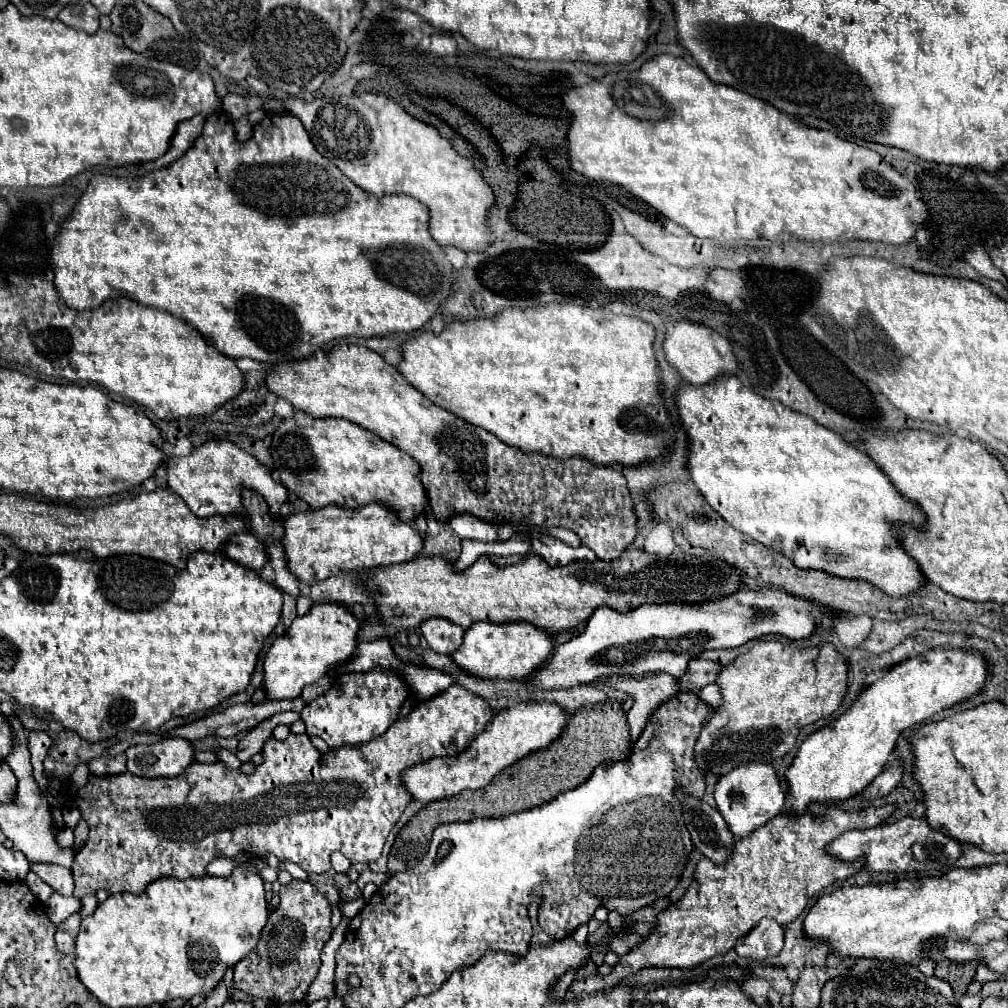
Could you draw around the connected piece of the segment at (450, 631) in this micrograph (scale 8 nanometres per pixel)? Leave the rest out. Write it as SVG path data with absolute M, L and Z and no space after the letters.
M431 618L421 624L421 634L427 640L429 648L447 656L449 652L455 652L455 648L459 648L463 640L463 632L465 632L463 628L443 618Z

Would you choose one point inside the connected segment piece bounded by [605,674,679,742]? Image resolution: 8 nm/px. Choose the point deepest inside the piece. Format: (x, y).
(650, 692)

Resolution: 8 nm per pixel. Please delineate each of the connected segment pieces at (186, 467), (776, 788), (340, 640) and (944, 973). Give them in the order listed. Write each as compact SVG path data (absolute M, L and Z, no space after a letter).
M209 440L201 446L195 446L189 456L171 456L165 462L167 486L177 492L195 512L195 516L213 516L213 514L243 514L241 506L241 488L255 488L267 504L269 512L279 514L281 506L287 502L287 490L279 484L269 468L257 462L251 454L237 448L227 440Z
M741 764L733 768L727 776L721 776L715 784L715 802L721 816L727 820L731 832L737 838L749 836L755 828L763 826L783 810L785 790L777 776L777 770L771 764Z
M313 604L305 616L297 616L287 634L277 638L265 658L265 690L267 698L297 698L303 686L323 678L333 666L351 660L357 648L359 622L343 604Z
M943 960L935 966L935 976L941 980L947 980L955 992L965 992L967 986L975 978L975 968L977 968L977 962L957 964L951 960L947 960L947 962Z

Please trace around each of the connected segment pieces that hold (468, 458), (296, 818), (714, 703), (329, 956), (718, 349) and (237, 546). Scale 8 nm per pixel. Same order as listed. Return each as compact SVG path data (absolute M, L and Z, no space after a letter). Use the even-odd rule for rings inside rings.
M341 344L333 348L333 356L325 354L317 358L311 356L281 362L267 372L265 384L269 392L289 400L297 410L313 418L345 418L377 434L389 444L395 444L399 450L415 458L421 466L421 480L427 490L433 514L439 518L451 518L453 514L471 514L493 524L513 520L541 528L563 526L573 530L581 538L583 546L591 548L601 560L619 558L635 538L637 524L633 504L621 472L615 472L609 466L595 466L593 462L579 456L553 458L539 452L523 452L515 446L507 446L491 432L477 428L435 406L407 380L403 380L391 364L387 364L379 354L371 352L365 346Z
M453 684L449 686L445 692L433 696L431 700L421 700L405 718L399 718L395 720L395 724L391 724L391 728L367 742L367 744L355 744L355 746L339 746L339 748L331 748L329 752L319 752L307 734L289 734L287 740L275 740L275 738L267 738L265 740L265 746L263 746L263 764L257 766L257 770L247 776L239 770L231 770L227 766L221 766L221 764L199 764L199 762L193 762L189 764L189 768L185 768L183 774L179 774L177 778L139 778L139 776L133 776L129 772L121 774L121 776L105 776L105 778L89 778L87 786L81 788L81 790L71 790L69 794L69 800L73 804L79 806L81 810L81 816L87 820L89 824L89 838L85 842L85 846L77 852L75 856L75 862L73 862L73 878L75 878L75 890L73 890L73 896L75 898L83 898L83 896L89 896L89 894L97 894L97 890L107 890L109 894L121 894L121 892L131 892L131 894L137 894L137 892L143 892L143 888L147 888L147 884L159 880L159 878L181 878L181 880L187 880L187 878L201 878L203 874L207 876L207 864L217 858L217 856L223 856L223 858L235 858L237 854L251 854L255 858L265 858L267 854L275 854L281 862L289 860L297 866L301 866L305 872L309 874L321 874L321 872L329 872L331 870L331 862L329 862L329 856L333 850L339 850L345 858L349 858L351 862L359 862L359 864L371 864L375 860L381 858L381 852L383 852L383 844L387 840L387 834L391 832L391 828L395 826L395 822L399 820L399 816L403 814L405 806L413 800L413 796L409 792L405 792L403 788L403 778L401 774L419 764L419 762L425 762L429 758L435 758L435 756L457 756L461 750L465 750L469 746L469 742L481 734L481 730L487 726L487 722L493 718L493 710L489 708L489 704L465 690L463 686L459 684ZM157 824L167 824L167 836L163 832L159 832Z
M716 683L709 684L702 688L699 697L713 708L717 708L722 704L720 688Z
M341 920L341 924L333 930L331 940L325 944L321 953L321 970L317 974L317 980L311 984L307 1002L315 1002L319 998L331 998L335 994L335 952L339 950L339 944L343 944L343 936L347 930L349 920Z
M683 320L677 324L667 324L663 352L665 352L667 362L681 374L681 378L695 386L707 384L707 382L715 380L719 374L735 374L737 372L737 360L733 356L731 344L715 330L695 324L695 322Z
M249 532L249 536L247 534L233 536L227 542L225 552L231 556L231 560L237 560L241 566L247 566L257 572L261 572L265 568L265 564L269 562L267 552L265 552L265 544L257 536L253 536L251 532Z

